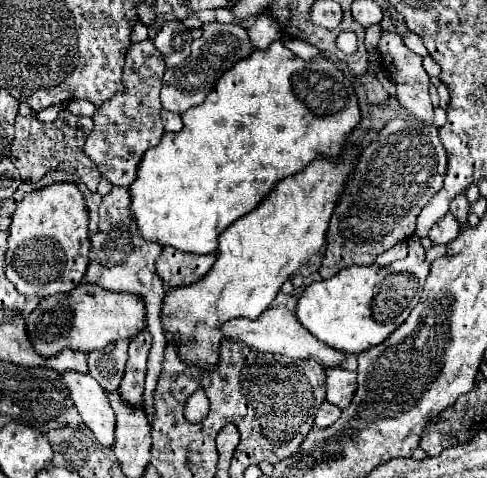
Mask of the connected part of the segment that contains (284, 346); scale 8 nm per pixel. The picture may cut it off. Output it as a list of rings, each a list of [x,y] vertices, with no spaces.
[[[277,306],[277,308],[269,308],[265,310],[257,320],[251,318],[235,318],[229,320],[227,324],[223,324],[221,328],[225,338],[235,338],[259,352],[271,352],[271,354],[287,354],[291,358],[309,358],[319,362],[323,368],[327,366],[339,366],[341,360],[345,358],[343,352],[337,352],[329,346],[325,346],[323,342],[319,342],[317,338],[313,338],[295,318],[293,312],[289,312],[285,306]]]

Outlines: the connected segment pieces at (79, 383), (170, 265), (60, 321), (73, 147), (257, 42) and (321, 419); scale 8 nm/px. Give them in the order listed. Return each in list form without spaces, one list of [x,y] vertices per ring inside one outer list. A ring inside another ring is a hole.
[[[63,372],[59,376],[83,422],[91,428],[101,444],[111,446],[115,442],[115,412],[99,382],[83,372]]]
[[[165,246],[155,266],[157,266],[157,274],[165,284],[169,284],[171,288],[179,288],[199,282],[211,270],[215,260],[217,260],[215,252],[201,256]]]
[[[79,284],[67,292],[67,296],[47,296],[41,300],[39,308],[27,318],[27,332],[41,356],[53,356],[63,348],[73,348],[81,352],[103,350],[115,340],[133,340],[145,328],[145,300],[143,296],[119,294],[101,290],[95,284]]]
[[[61,110],[55,122],[41,122],[37,118],[23,118],[17,116],[15,124],[15,140],[11,148],[11,162],[21,174],[21,180],[25,182],[37,182],[41,180],[49,170],[69,170],[81,178],[91,192],[97,192],[99,184],[99,168],[97,164],[83,154],[83,144],[87,136],[93,130],[93,120],[89,116],[75,116],[69,110]]]
[[[259,14],[257,16],[257,22],[251,28],[247,28],[247,32],[251,36],[251,44],[257,50],[265,50],[273,40],[277,40],[277,38],[283,36],[277,20],[273,20],[267,14]]]
[[[325,400],[325,402],[321,404],[321,408],[319,408],[319,412],[317,412],[315,426],[317,426],[317,428],[325,428],[325,426],[329,426],[331,422],[335,422],[339,416],[341,416],[341,410],[339,410],[337,406],[333,406],[331,402]]]

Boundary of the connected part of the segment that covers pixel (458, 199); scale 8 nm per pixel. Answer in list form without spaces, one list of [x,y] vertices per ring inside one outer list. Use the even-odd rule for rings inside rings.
[[[461,192],[459,196],[455,196],[455,200],[451,202],[451,214],[453,216],[457,216],[461,223],[467,224],[467,212],[469,212],[469,200],[467,200],[467,196]]]

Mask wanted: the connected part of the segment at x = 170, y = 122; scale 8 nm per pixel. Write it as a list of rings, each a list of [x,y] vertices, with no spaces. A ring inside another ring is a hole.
[[[165,108],[161,110],[161,120],[163,120],[163,126],[165,126],[167,132],[179,132],[183,128],[181,116],[175,114],[175,112],[167,112]]]

